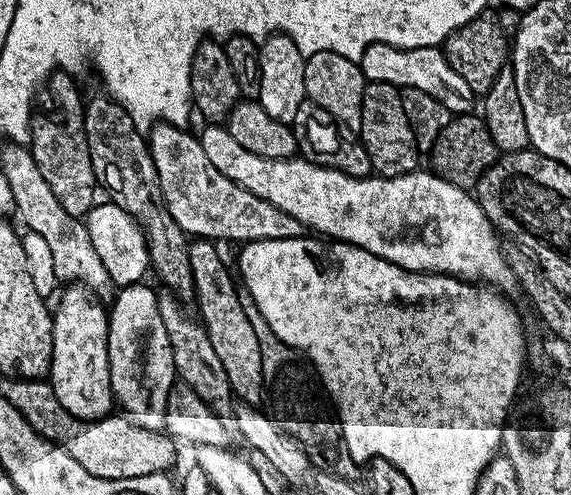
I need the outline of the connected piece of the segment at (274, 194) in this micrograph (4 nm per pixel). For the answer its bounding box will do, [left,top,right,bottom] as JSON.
[201,125,517,293]

